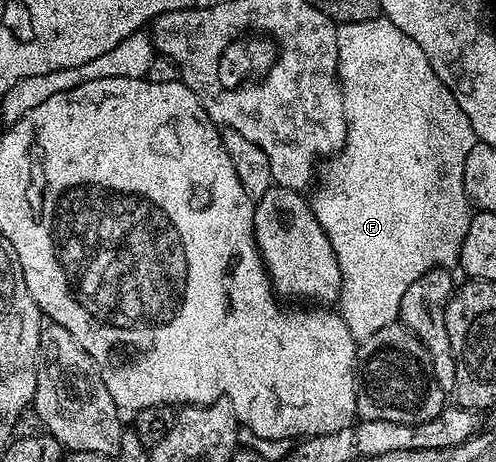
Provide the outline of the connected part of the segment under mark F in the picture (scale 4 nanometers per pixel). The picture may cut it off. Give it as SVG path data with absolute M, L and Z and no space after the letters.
M384 16L369 18L363 22L342 22L338 26L336 44L338 45L338 82L342 85L346 117L346 143L337 154L321 163L316 174L316 185L313 187L314 198L312 194L309 204L314 209L320 228L324 228L328 236L328 244L332 244L332 252L336 252L336 260L340 264L342 297L336 303L337 309L341 313L344 324L348 324L355 343L360 344L368 340L368 336L380 332L380 328L393 326L399 321L398 309L400 300L404 300L404 292L408 292L408 287L414 281L420 280L424 272L458 266L460 248L464 244L464 236L468 232L468 224L472 217L472 203L464 192L464 172L468 169L469 162L466 161L469 160L474 146L476 147L476 139L468 116L464 116L460 104L456 104L454 94L443 84L440 76L432 72L432 64L428 64L428 56L420 52L420 44L404 36L404 32L396 28L396 24L392 24Z

